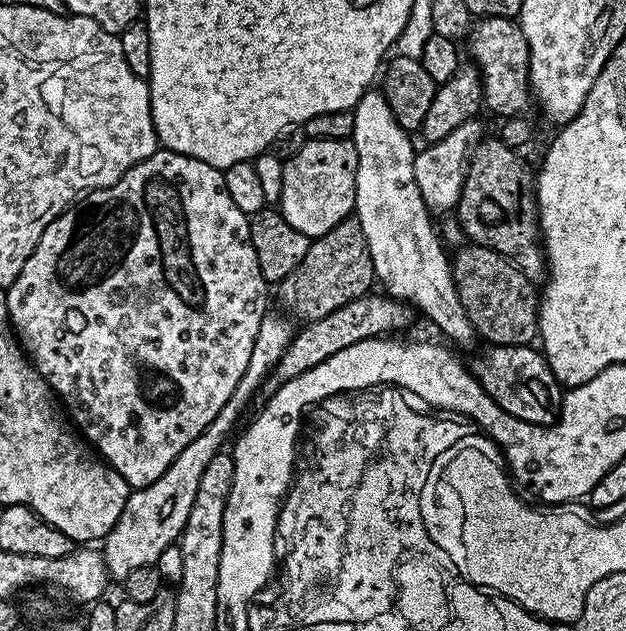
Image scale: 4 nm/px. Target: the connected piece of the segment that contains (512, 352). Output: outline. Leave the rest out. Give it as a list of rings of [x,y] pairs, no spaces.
[[[494,345],[485,348],[480,361],[471,362],[470,369],[481,387],[514,419],[535,425],[555,425],[561,416],[560,392],[562,386],[550,371],[543,352],[532,345]]]

